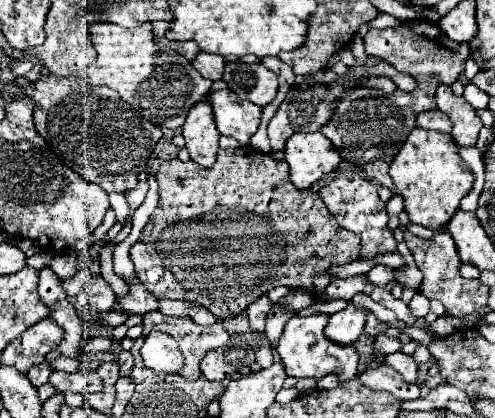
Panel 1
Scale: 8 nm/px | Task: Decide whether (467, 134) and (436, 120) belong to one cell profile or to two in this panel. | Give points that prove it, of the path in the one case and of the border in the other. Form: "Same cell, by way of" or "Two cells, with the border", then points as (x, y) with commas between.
Two cells, with the border (437, 109), (447, 114), (448, 119), (451, 119), (451, 122), (453, 123), (453, 129), (450, 134)

